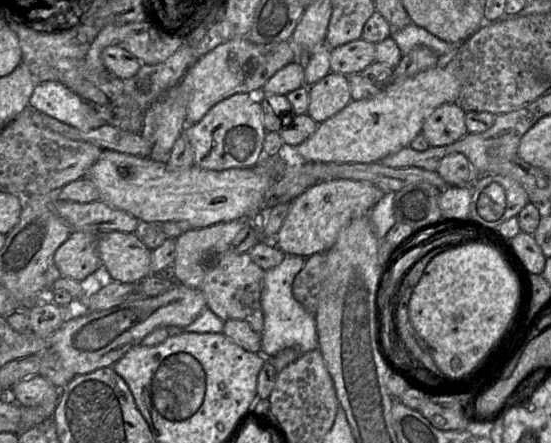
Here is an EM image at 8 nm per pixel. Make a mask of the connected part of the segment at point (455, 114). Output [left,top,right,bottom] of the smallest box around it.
[421,103,468,146]

